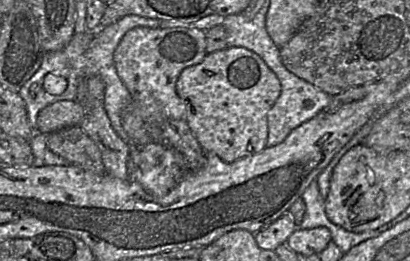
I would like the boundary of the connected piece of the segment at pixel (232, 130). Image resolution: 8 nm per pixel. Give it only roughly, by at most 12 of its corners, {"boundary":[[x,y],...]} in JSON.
{"boundary":[[228,47],[180,73],[184,120],[231,163],[267,147],[281,84]]}

